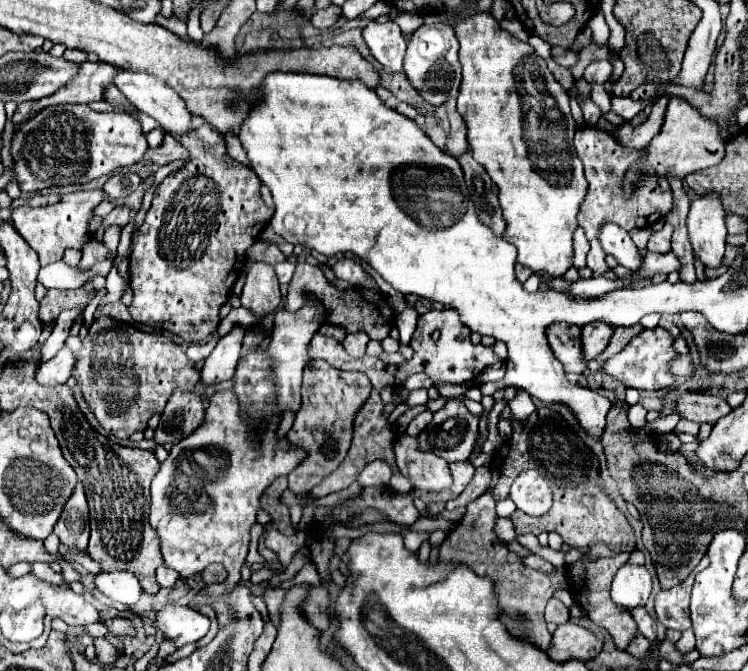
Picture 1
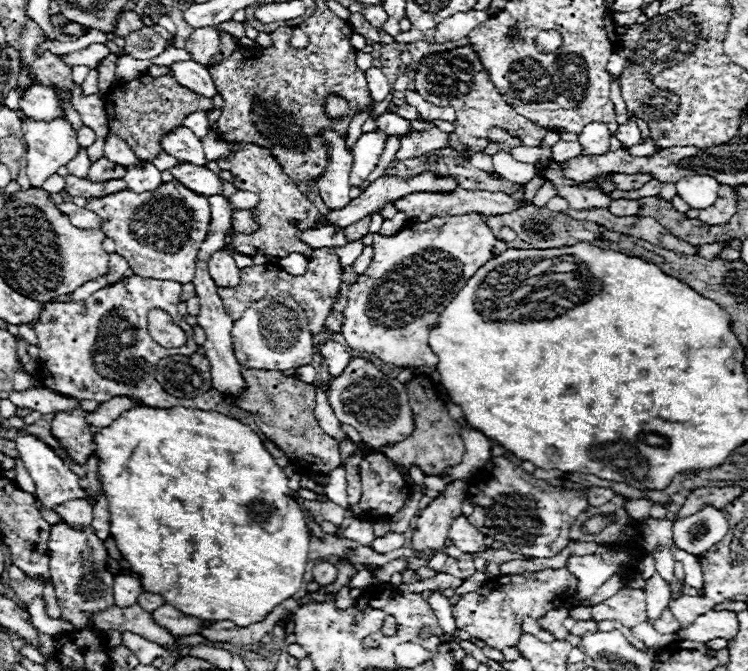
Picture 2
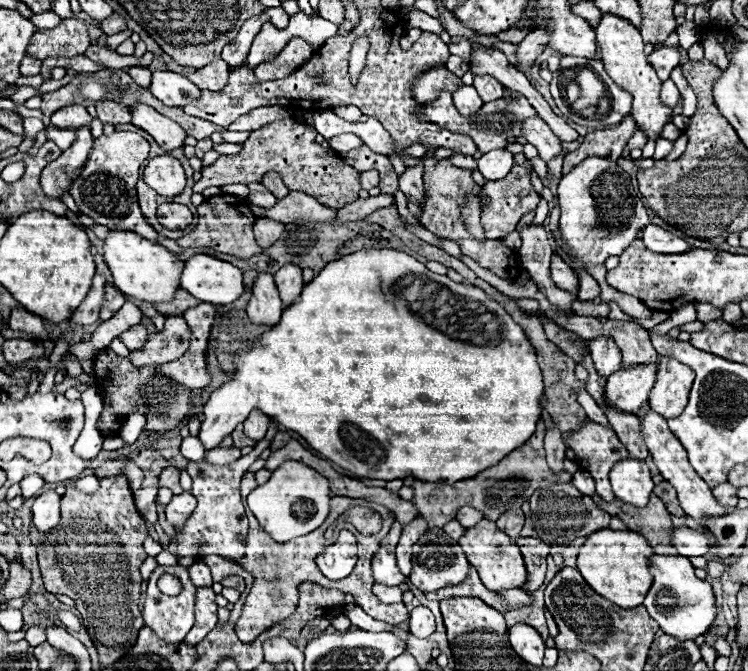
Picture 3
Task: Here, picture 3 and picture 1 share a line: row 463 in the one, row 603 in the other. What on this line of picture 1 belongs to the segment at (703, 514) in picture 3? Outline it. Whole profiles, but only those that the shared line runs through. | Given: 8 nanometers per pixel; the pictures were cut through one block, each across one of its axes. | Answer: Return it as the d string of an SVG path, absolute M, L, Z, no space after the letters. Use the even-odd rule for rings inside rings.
M702 558L702 562L690 572L690 576L680 582L678 586L670 588L670 590L660 590L656 596L656 616L660 620L660 624L664 624L666 628L672 630L688 630L690 628L690 612L688 612L688 604L690 604L690 590L694 584L694 576L704 570L708 566L708 558Z

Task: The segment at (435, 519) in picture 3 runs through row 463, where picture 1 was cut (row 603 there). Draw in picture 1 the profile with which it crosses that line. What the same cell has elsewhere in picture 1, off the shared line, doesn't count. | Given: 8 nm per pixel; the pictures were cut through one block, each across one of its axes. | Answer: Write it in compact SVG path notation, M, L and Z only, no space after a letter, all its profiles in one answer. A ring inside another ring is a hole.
M490 492L482 494L474 502L466 506L464 518L456 524L456 528L446 536L446 540L440 544L440 558L448 560L452 564L468 564L476 574L490 576L496 582L496 594L498 594L498 608L500 608L500 620L506 624L510 634L538 646L540 650L548 650L552 642L552 634L546 628L544 620L544 606L552 598L556 588L566 588L568 578L564 568L556 568L554 574L542 574L522 564L522 556L508 550L508 546L494 534L496 524L496 500Z

